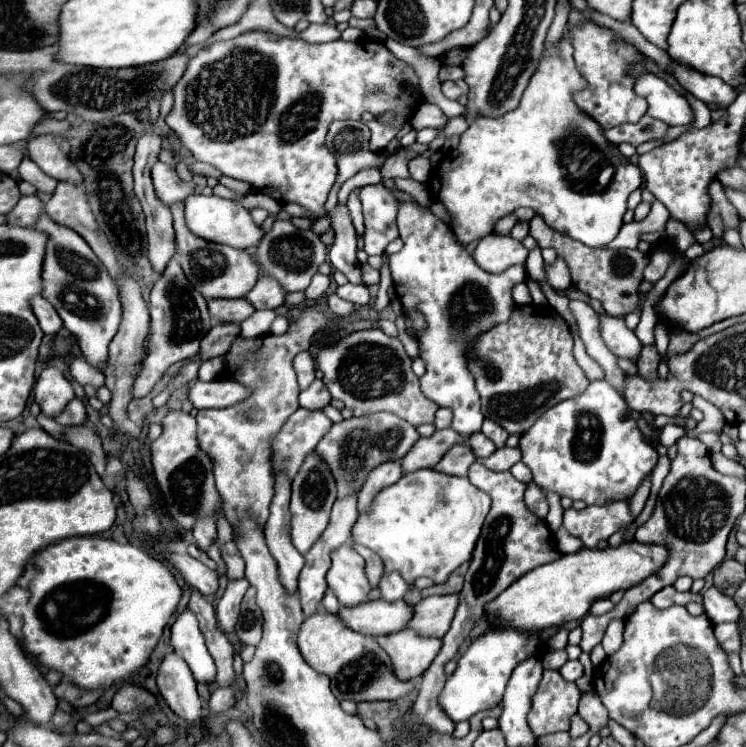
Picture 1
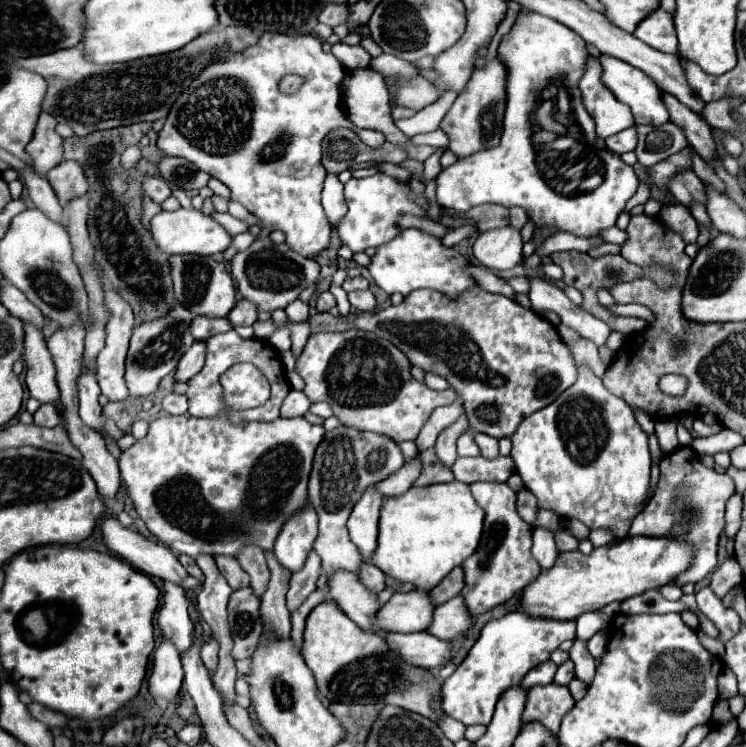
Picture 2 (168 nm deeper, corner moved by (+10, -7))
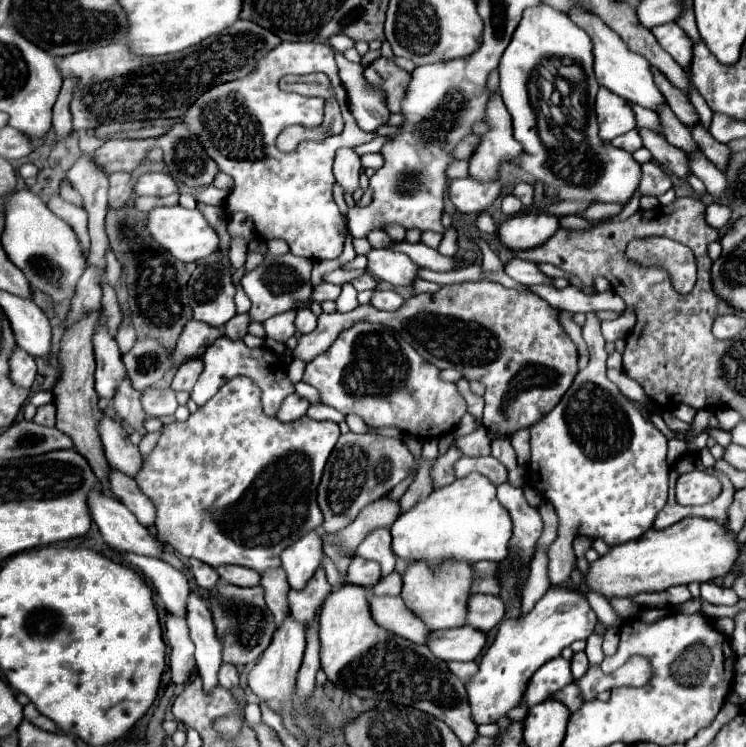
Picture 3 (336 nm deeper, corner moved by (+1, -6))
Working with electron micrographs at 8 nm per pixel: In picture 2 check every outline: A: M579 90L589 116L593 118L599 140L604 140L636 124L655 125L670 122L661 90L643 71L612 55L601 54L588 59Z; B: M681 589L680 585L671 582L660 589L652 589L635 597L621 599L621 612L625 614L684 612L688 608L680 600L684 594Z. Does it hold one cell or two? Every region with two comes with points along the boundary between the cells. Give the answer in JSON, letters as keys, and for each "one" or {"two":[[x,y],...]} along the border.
{"A":{"two":[[598,58],[602,84],[628,107],[635,124]]},"B":{"two":[[658,589],[663,597],[669,600],[680,600]]}}

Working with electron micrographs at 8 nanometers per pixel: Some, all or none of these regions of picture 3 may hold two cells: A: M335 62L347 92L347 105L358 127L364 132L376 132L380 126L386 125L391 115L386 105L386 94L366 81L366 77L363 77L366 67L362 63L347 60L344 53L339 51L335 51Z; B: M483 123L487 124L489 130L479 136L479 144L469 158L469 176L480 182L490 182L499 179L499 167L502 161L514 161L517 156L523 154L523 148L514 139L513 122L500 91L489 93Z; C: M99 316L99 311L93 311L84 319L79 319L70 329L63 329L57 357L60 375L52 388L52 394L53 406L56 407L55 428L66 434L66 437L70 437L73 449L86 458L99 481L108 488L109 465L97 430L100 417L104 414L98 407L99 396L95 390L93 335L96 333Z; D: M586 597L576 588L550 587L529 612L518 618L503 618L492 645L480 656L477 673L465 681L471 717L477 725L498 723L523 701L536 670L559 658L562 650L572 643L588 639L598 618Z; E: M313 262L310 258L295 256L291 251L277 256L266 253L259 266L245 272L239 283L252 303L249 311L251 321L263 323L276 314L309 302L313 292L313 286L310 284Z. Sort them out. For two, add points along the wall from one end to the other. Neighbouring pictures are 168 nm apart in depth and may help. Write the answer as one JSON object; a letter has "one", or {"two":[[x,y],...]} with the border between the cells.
{"A":"one","B":"one","C":"one","D":"one","E":"one"}

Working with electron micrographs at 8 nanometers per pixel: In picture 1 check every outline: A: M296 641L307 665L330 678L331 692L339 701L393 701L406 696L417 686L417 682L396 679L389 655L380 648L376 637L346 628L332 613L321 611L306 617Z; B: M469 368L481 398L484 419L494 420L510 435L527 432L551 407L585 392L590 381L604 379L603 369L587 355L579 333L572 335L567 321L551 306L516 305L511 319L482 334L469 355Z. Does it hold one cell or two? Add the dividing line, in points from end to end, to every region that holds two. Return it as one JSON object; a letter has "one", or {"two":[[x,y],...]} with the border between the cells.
{"A":"one","B":{"two":[[574,335],[572,349],[574,357],[590,380]]}}

